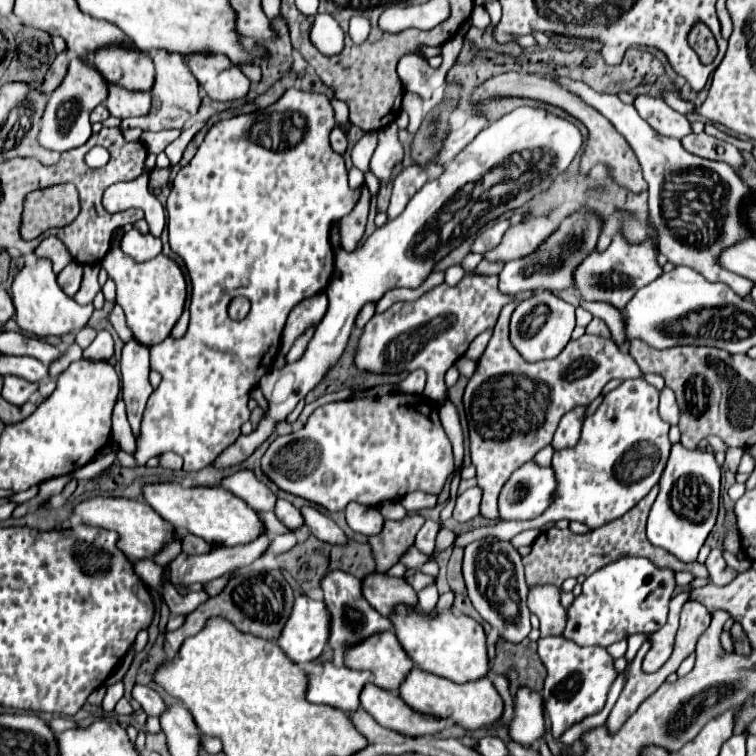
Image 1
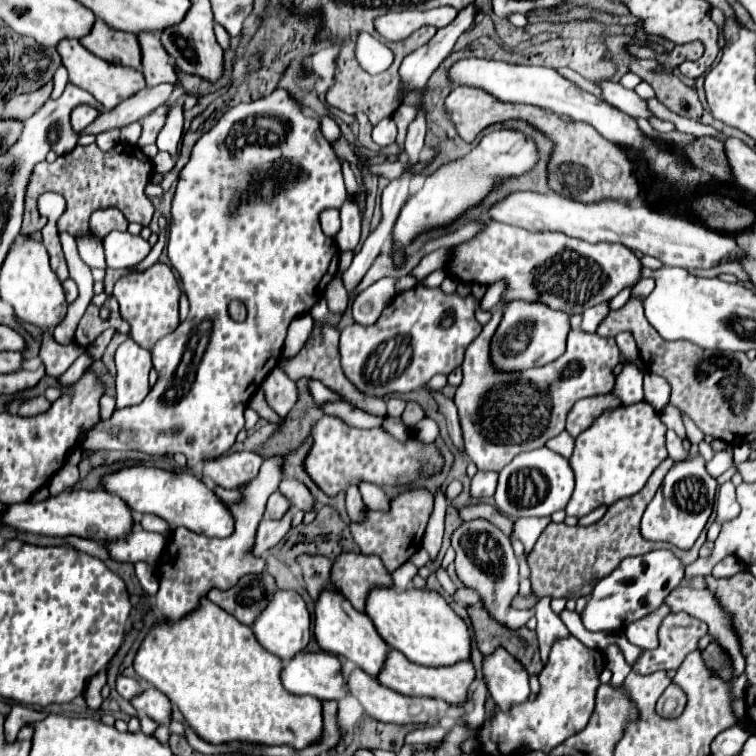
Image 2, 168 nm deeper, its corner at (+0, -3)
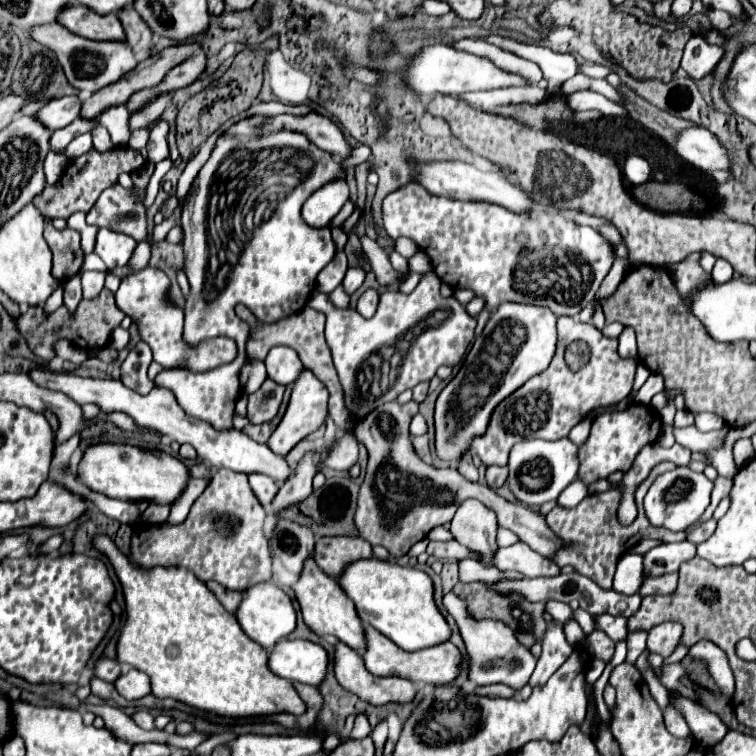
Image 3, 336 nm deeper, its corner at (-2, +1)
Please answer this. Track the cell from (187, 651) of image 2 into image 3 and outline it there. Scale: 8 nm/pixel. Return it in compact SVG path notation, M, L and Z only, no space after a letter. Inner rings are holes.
M96 536L94 546L110 558L124 588L128 622L118 638L118 662L148 674L154 696L172 698L224 718L280 712L300 716L306 712L294 684L268 668L268 652L242 632L236 616L224 610L190 570L134 568L108 536Z

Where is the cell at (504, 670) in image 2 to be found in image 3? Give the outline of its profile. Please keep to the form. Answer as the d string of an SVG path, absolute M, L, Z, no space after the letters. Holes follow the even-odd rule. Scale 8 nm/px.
M448 592L444 594L444 606L448 608L448 612L456 618L458 626L460 626L460 634L466 642L466 650L468 650L468 658L470 658L470 680L476 682L478 686L486 686L486 684L506 684L510 688L514 688L516 692L520 692L536 666L536 658L532 656L532 652L528 648L524 648L518 640L514 640L514 632L506 626L500 624L496 620L482 620L476 622L468 616L466 604L454 594Z

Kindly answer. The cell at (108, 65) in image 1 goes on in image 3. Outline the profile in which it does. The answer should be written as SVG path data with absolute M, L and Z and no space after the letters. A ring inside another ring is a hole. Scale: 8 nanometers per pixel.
M70 4L60 14L60 24L64 24L70 32L88 38L88 40L108 40L108 42L126 42L124 28L116 14L100 16L90 8Z

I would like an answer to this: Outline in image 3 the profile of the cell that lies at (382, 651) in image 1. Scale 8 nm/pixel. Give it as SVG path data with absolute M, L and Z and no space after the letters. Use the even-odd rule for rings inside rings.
M314 560L304 562L304 572L300 574L300 580L292 588L296 592L296 600L302 608L302 618L312 632L316 632L318 636L336 636L342 644L348 644L352 650L356 650L360 654L366 650L364 626L362 626L362 620L360 620L352 600L348 600L348 594L344 594L344 590L338 586L338 582L332 580L330 576L326 576Z

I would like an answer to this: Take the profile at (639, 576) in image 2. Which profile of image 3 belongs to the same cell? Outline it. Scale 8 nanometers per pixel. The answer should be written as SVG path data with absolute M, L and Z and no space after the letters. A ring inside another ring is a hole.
M674 542L674 544L658 544L650 552L644 554L644 570L642 580L658 578L664 574L674 574L680 570L680 564L694 558L696 546L692 542Z

